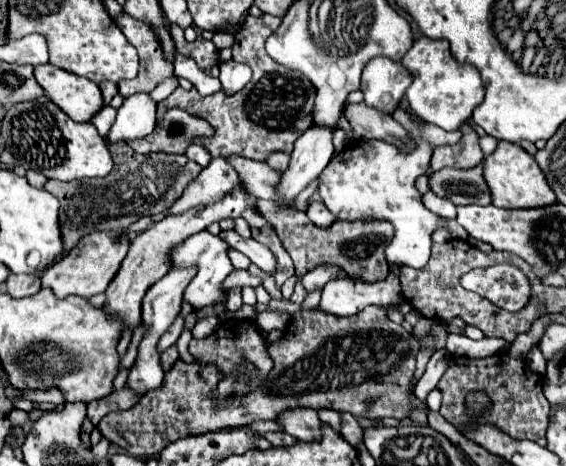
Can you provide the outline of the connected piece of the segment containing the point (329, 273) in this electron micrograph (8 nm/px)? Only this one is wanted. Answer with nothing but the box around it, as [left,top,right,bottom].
[301,266,345,292]

